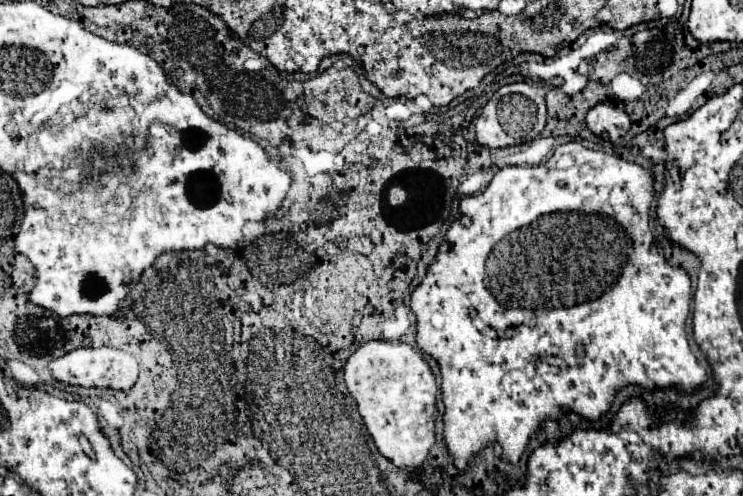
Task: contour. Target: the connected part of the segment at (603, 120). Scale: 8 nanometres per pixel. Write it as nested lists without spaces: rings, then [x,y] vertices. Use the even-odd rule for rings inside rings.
[[[599,102],[597,106],[593,106],[587,112],[587,126],[595,136],[615,142],[627,134],[629,126],[631,126],[631,118],[625,110],[613,106],[613,104]]]

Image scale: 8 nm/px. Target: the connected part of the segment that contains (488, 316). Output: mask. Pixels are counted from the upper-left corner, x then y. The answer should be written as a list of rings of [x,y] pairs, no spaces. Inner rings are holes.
[[[567,142],[557,146],[547,162],[541,162],[537,166],[507,166],[499,170],[485,192],[467,196],[459,202],[459,218],[449,226],[445,242],[441,244],[435,262],[427,268],[425,278],[411,294],[411,310],[417,316],[417,346],[425,354],[429,354],[441,368],[441,394],[445,404],[445,448],[451,454],[453,464],[459,472],[465,472],[469,468],[471,458],[495,442],[499,442],[503,450],[501,460],[517,464],[529,440],[539,432],[545,420],[561,422],[561,418],[569,412],[575,412],[589,422],[601,420],[611,410],[615,394],[623,386],[635,384],[643,390],[677,388],[685,394],[693,394],[705,386],[709,376],[693,356],[685,332],[685,320],[691,306],[691,278],[687,270],[683,270],[681,266],[673,266],[665,260],[663,250],[659,250],[647,224],[649,204],[655,196],[653,184],[655,174],[649,168],[643,168],[635,162],[627,162],[619,156],[605,154],[601,150],[589,150],[581,142]]]

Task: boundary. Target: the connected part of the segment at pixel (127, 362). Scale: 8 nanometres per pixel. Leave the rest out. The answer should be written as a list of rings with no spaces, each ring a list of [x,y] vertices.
[[[81,348],[57,358],[49,364],[51,376],[60,382],[84,388],[111,388],[113,390],[131,390],[137,382],[137,362],[131,354],[117,348],[89,348],[89,353]]]

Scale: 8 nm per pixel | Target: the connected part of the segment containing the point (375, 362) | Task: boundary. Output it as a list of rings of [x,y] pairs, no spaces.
[[[365,342],[345,362],[343,378],[377,450],[397,468],[423,464],[435,442],[437,384],[419,352],[399,342]]]

